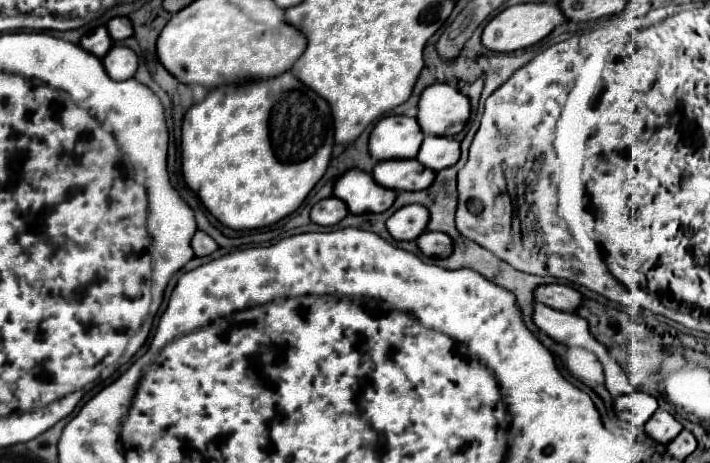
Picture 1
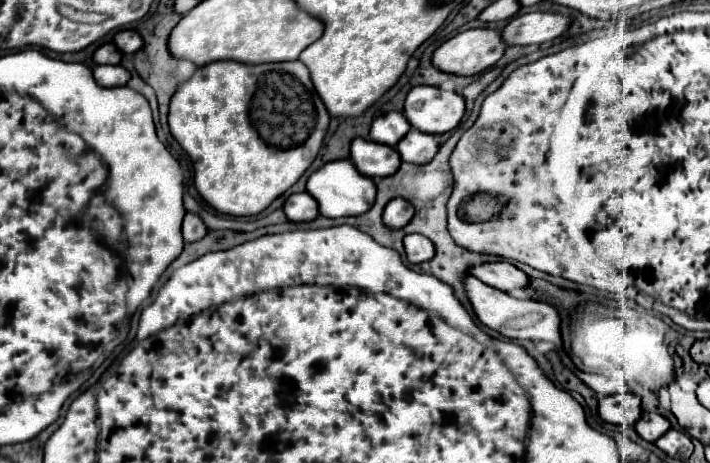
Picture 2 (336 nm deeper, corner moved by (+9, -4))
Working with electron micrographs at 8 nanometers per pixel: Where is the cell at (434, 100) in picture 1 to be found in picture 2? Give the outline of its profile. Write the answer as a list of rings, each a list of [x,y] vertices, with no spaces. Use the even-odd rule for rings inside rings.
[[[417,85],[407,93],[403,115],[411,127],[423,133],[447,133],[461,123],[465,99],[453,91]]]

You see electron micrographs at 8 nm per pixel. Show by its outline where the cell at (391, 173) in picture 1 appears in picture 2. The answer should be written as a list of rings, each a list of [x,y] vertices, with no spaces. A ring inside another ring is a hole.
[[[361,137],[351,143],[351,161],[357,171],[367,177],[389,177],[401,165],[401,157],[393,147],[365,141]]]

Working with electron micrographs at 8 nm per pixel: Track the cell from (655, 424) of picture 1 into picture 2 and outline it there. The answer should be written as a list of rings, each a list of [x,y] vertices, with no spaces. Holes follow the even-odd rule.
[[[643,413],[641,419],[635,423],[635,431],[639,433],[639,437],[651,443],[657,441],[663,433],[667,433],[669,427],[669,421],[659,413]]]

